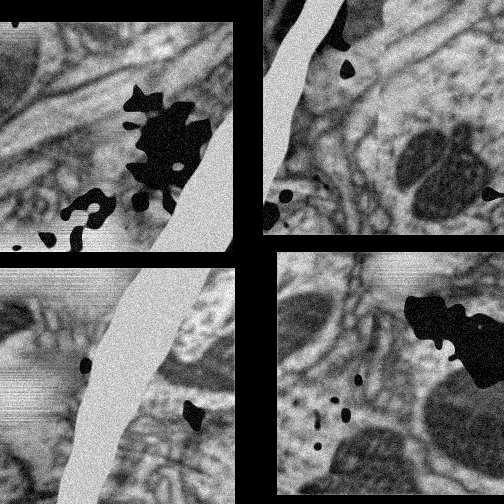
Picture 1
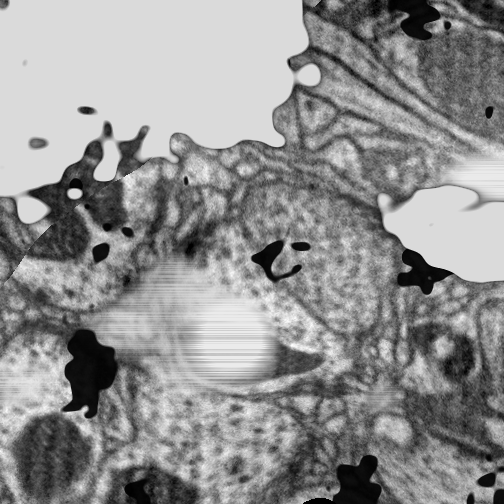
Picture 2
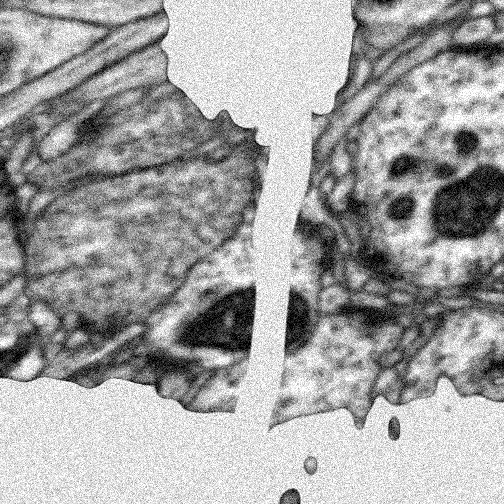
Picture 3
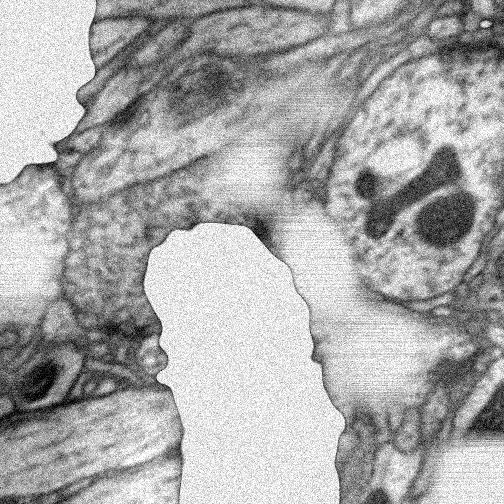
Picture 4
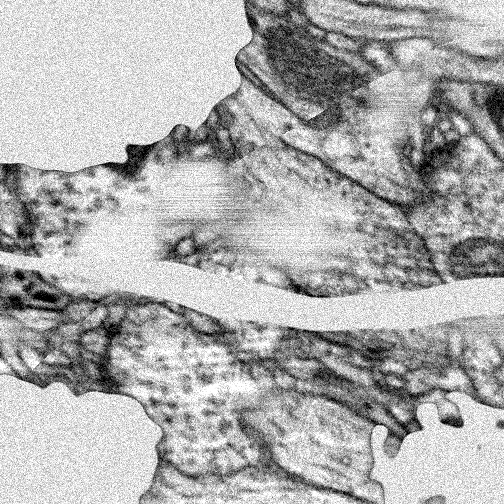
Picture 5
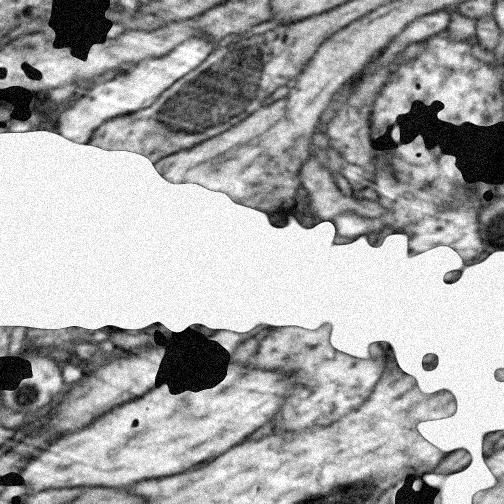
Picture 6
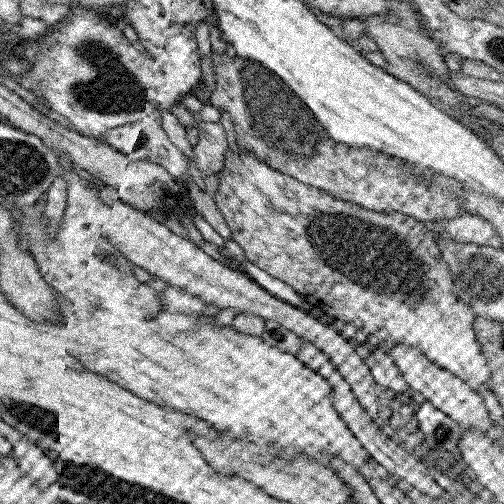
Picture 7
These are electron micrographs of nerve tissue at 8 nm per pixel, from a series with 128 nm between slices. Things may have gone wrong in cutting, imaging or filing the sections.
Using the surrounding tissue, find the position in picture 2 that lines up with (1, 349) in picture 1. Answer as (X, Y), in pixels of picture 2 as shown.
(450, 355)

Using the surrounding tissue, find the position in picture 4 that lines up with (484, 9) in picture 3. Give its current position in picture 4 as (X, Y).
(454, 4)

